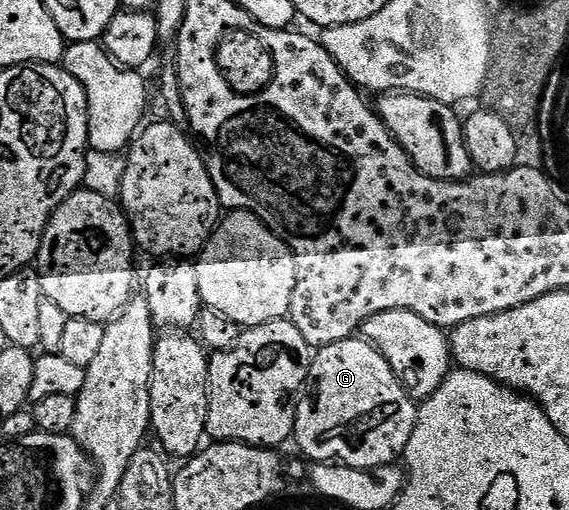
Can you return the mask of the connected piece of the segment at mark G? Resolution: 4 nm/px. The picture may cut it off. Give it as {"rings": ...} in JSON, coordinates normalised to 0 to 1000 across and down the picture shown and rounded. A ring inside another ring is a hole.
{"rings":[[[620,659],[599,671],[580,675],[578,678],[561,680],[554,688],[548,718],[541,725],[541,741],[534,747],[533,759],[524,775],[524,786],[520,788],[517,867],[522,867],[527,873],[529,886],[538,896],[550,898],[547,904],[555,910],[596,910],[613,914],[615,918],[629,918],[631,922],[656,922],[659,914],[685,914],[708,892],[710,880],[717,876],[717,865],[731,837],[733,810],[733,790],[728,786],[724,775],[710,763],[710,755],[698,745],[694,729],[689,727],[685,714],[671,700],[668,688],[638,661]]]}

